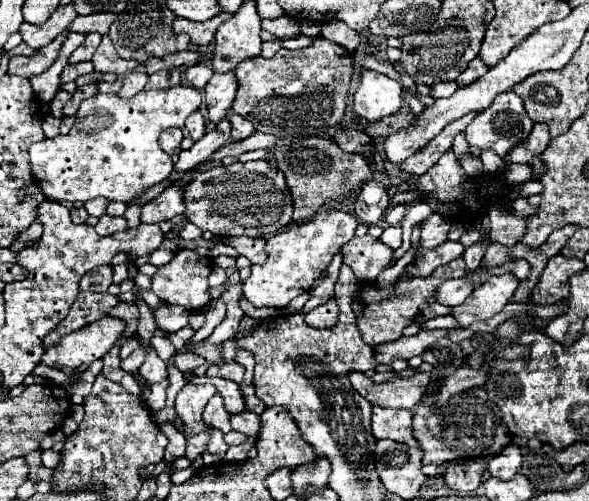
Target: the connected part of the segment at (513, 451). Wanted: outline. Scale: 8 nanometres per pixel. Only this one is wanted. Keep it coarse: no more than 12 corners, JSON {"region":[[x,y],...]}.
{"region":[[510,444],[488,462],[488,472],[510,480],[522,466],[520,446]]}

